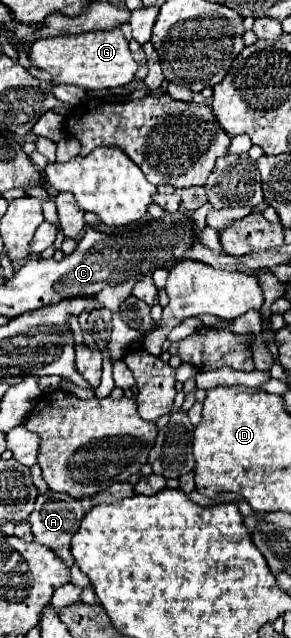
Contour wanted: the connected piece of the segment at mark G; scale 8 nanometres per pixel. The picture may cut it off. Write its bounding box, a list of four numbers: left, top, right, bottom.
[29,29,137,91]

